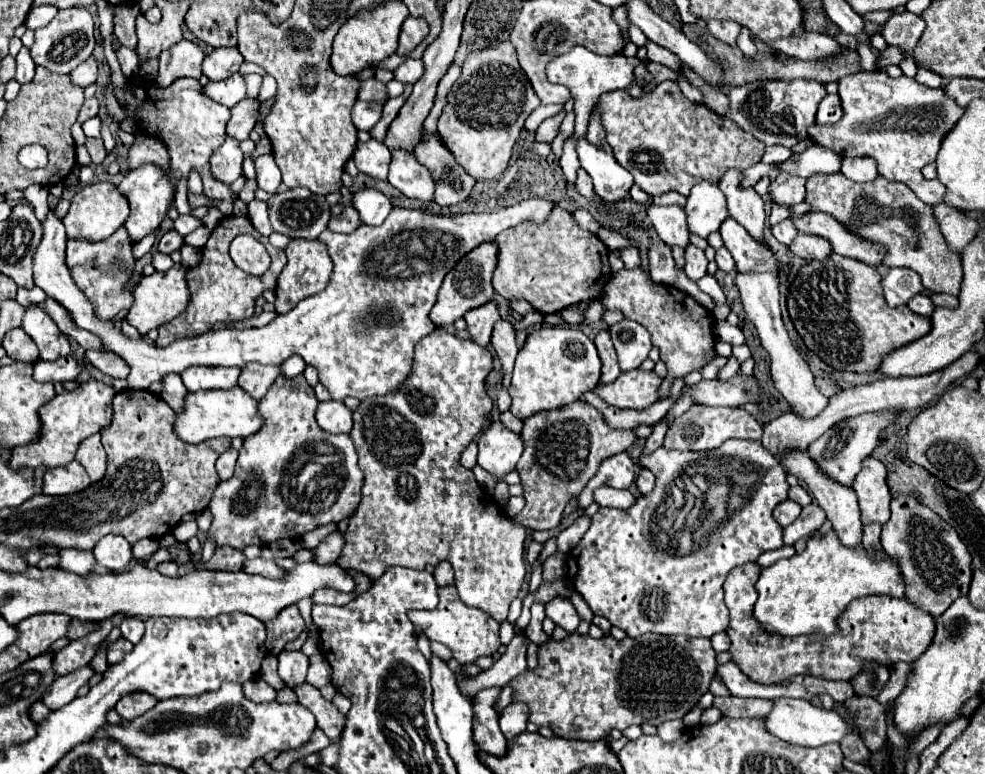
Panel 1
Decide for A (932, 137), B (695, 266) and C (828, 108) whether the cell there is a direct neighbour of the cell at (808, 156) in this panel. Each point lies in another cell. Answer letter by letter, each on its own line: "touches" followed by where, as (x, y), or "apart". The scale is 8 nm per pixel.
A: touches (829, 148)
B: apart
C: apart

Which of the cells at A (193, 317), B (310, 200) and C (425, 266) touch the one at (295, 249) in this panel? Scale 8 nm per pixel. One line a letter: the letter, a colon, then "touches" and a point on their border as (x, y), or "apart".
A: touches (282, 270)
B: touches (304, 239)
C: touches (320, 290)

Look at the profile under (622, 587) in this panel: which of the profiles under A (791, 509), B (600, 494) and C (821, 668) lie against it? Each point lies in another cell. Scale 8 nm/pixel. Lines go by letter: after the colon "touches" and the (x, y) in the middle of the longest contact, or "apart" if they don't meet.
A: touches (773, 514)
B: touches (620, 508)
C: touches (724, 592)

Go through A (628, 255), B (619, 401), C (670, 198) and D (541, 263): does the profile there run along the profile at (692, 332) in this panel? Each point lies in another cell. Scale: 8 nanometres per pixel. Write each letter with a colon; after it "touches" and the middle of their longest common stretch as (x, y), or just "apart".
A: touches (632, 268)
B: touches (658, 389)
C: apart
D: touches (604, 287)

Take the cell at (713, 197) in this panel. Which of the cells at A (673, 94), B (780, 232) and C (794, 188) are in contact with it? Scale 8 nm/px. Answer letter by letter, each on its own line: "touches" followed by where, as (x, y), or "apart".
A: touches (701, 181)
B: apart
C: apart

